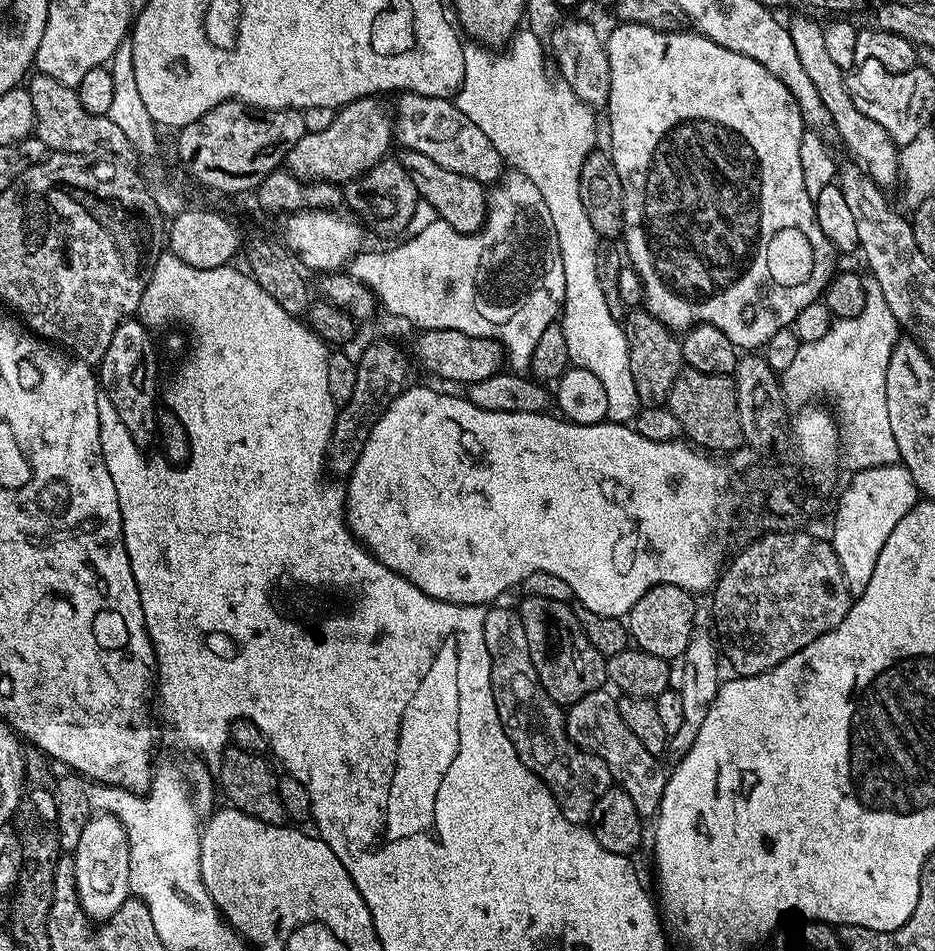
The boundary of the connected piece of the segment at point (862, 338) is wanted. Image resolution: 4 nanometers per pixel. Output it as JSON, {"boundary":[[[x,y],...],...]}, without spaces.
{"boundary":[[[881,303],[878,310],[880,320],[875,320],[869,314],[836,320],[832,328],[826,330],[826,335],[818,338],[818,342],[801,344],[793,364],[782,374],[782,391],[789,405],[804,406],[819,401],[816,400],[819,396],[829,400],[827,403],[836,417],[838,429],[838,460],[840,456],[849,473],[900,463],[898,442],[894,442],[894,433],[890,430],[890,413],[886,407],[886,366],[890,366],[890,354],[896,341],[901,339],[902,329],[896,323],[894,314],[890,314],[890,306]]]}

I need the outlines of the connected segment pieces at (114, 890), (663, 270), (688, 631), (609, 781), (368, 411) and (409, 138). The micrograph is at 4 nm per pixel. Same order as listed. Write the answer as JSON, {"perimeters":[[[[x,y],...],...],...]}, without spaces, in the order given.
{"perimeters":[[[[92,814],[89,816],[71,857],[74,862],[76,897],[84,915],[92,922],[103,922],[110,919],[130,898],[130,878],[132,875],[130,874],[128,840],[124,837],[124,828],[120,825],[120,819],[111,814]]],[[[620,22],[616,29],[609,36],[606,36],[606,47],[608,49],[608,61],[610,62],[610,94],[608,95],[608,103],[606,105],[606,113],[608,112],[608,136],[612,139],[612,148],[610,147],[610,155],[614,166],[618,170],[618,178],[622,178],[622,190],[624,191],[624,231],[622,233],[622,241],[624,240],[624,248],[628,251],[627,263],[634,271],[637,272],[638,278],[641,279],[644,287],[644,299],[646,301],[647,315],[657,320],[663,327],[669,330],[687,330],[695,326],[695,324],[709,324],[710,326],[718,326],[718,330],[722,330],[722,334],[726,334],[726,338],[730,338],[730,342],[736,344],[740,350],[760,350],[767,344],[770,338],[774,338],[774,334],[778,334],[783,328],[789,327],[790,322],[795,321],[797,312],[803,310],[805,304],[812,304],[821,295],[822,289],[827,286],[824,283],[824,276],[820,272],[814,270],[814,245],[818,243],[818,232],[820,227],[814,223],[816,215],[816,205],[814,197],[806,194],[806,182],[802,182],[802,162],[798,159],[798,146],[802,146],[802,138],[806,131],[806,121],[804,115],[798,111],[794,94],[788,93],[787,88],[783,87],[779,80],[773,78],[765,66],[756,64],[754,58],[748,58],[745,54],[733,55],[733,53],[724,48],[720,48],[717,42],[702,38],[700,32],[696,30],[681,30],[679,32],[670,32],[659,28],[651,28],[645,24],[634,24],[631,22]]],[[[659,584],[646,590],[646,594],[642,594],[638,602],[634,602],[634,606],[628,611],[626,617],[626,627],[631,643],[642,651],[669,662],[675,661],[675,656],[676,659],[683,657],[687,644],[697,627],[695,625],[696,604],[692,600],[695,600],[693,593],[669,584]]],[[[500,606],[489,607],[485,613],[484,637],[492,659],[492,693],[498,718],[514,750],[518,750],[518,758],[552,789],[564,817],[575,824],[587,825],[598,798],[613,787],[613,769],[596,753],[584,751],[568,737],[565,709],[546,694],[538,678],[519,611],[515,607],[496,607]]],[[[384,340],[381,344],[372,344],[356,360],[356,381],[354,394],[345,404],[339,405],[336,425],[328,443],[326,468],[333,477],[347,478],[352,475],[358,458],[362,458],[362,449],[366,447],[366,438],[378,422],[378,418],[410,386],[413,361],[396,344]]],[[[406,92],[397,95],[395,100],[394,136],[399,143],[400,140],[404,143],[407,151],[426,154],[426,158],[434,158],[438,166],[454,170],[454,174],[474,178],[485,186],[495,185],[501,179],[506,165],[498,150],[494,150],[490,138],[486,138],[486,134],[482,134],[482,130],[478,130],[478,126],[474,126],[474,122],[470,122],[470,118],[466,118],[451,99]]]]}

